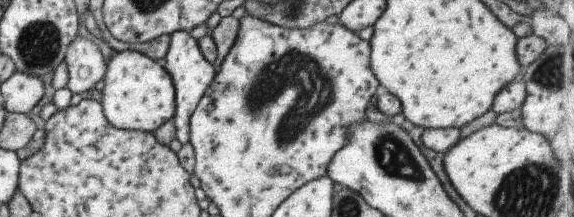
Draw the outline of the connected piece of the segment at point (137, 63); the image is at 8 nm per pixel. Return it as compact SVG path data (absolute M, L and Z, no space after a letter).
M135 50L114 52L107 60L101 103L113 127L153 133L174 116L175 98L171 76L157 60Z

